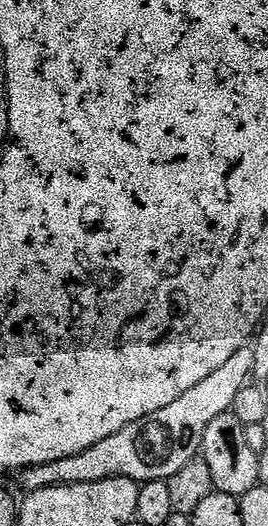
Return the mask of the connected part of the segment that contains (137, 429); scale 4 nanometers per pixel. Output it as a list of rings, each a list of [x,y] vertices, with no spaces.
[[[246,349],[238,351],[232,357],[228,357],[228,361],[224,361],[224,365],[220,365],[220,369],[216,369],[216,373],[204,377],[204,381],[200,381],[200,385],[192,385],[192,389],[188,389],[188,393],[176,397],[176,401],[172,401],[172,405],[164,405],[164,409],[156,409],[156,413],[148,413],[148,417],[140,417],[140,421],[132,421],[132,425],[124,425],[124,429],[120,433],[112,433],[112,437],[104,437],[104,441],[96,441],[96,445],[92,445],[92,449],[84,449],[84,453],[76,453],[72,457],[64,457],[60,461],[48,461],[44,465],[25,467],[23,471],[17,472],[16,479],[23,487],[23,492],[26,493],[58,487],[62,483],[80,485],[81,483],[104,481],[116,477],[134,479],[139,485],[157,479],[169,481],[176,473],[180,473],[180,469],[184,469],[184,465],[188,465],[188,461],[199,458],[204,433],[208,429],[208,425],[212,425],[212,421],[216,421],[216,417],[220,417],[225,411],[233,408],[236,393],[240,393],[240,389],[244,389],[251,382],[252,369],[251,352]]]

